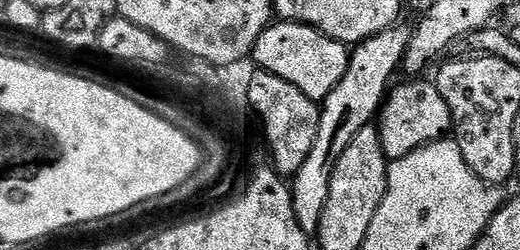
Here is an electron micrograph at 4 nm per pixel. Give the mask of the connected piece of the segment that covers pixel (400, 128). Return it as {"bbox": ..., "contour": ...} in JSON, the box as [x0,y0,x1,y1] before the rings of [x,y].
{"bbox":[379,79,453,161],"contour":[[[409,79],[406,85],[394,84],[379,110],[381,146],[389,161],[403,159],[403,155],[411,155],[411,151],[419,147],[450,136],[453,116],[451,107],[447,107],[447,99],[443,99],[432,80],[421,80],[425,79]]]}

